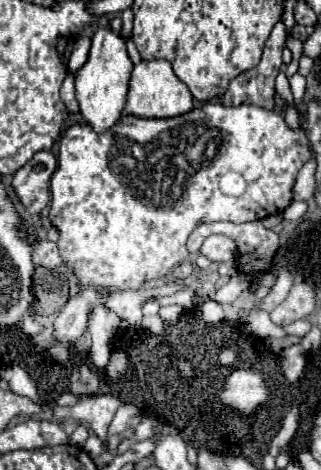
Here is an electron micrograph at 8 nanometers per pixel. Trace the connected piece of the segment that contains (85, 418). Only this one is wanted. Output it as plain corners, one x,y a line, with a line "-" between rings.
94,396
94,398
80,398
72,406
54,406
52,414
56,420
76,420
76,422
88,424
90,430
106,446
108,444
106,430
118,406
120,406
120,400
114,396

